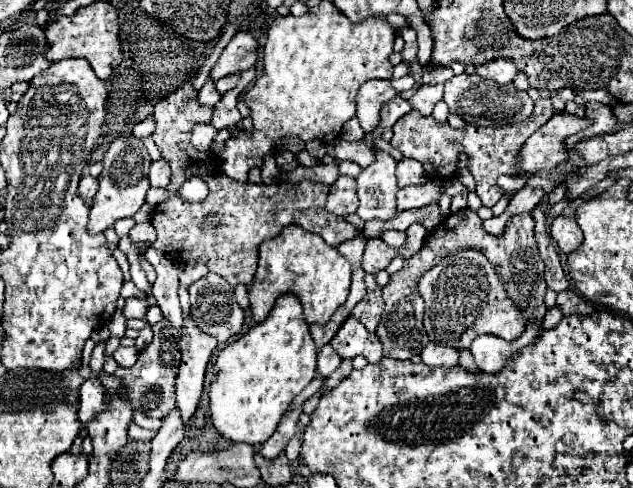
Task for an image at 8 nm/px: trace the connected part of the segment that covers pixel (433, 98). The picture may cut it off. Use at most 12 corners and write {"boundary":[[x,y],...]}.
{"boundary":[[422,86],[408,102],[424,116],[442,100],[444,86]]}

